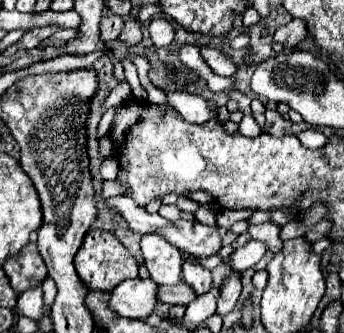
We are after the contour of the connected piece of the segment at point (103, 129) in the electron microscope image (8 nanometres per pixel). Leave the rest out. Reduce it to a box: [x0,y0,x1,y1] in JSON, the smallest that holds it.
[97,104,121,138]

